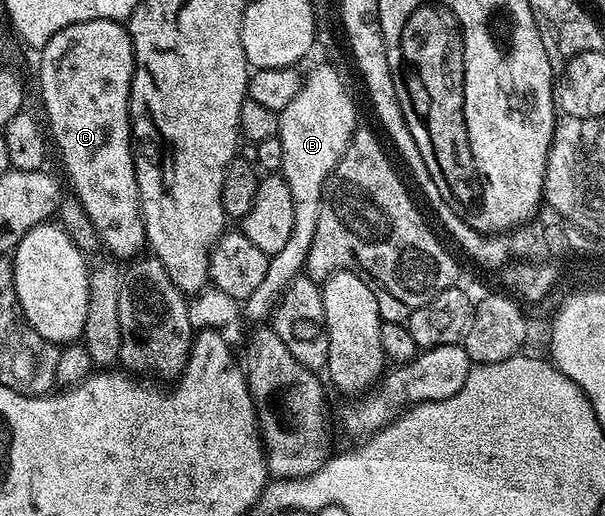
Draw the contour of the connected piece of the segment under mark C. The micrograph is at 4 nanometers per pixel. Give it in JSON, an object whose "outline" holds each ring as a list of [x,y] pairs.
{"outline":[[[90,19],[86,23],[74,23],[70,27],[62,27],[62,31],[55,33],[49,41],[44,45],[43,49],[39,50],[38,57],[40,57],[40,101],[44,104],[44,113],[43,116],[46,118],[46,129],[50,134],[51,144],[54,146],[55,152],[56,149],[60,152],[60,161],[64,164],[64,169],[68,172],[68,181],[67,184],[70,186],[72,184],[72,189],[74,192],[75,200],[79,201],[80,206],[86,211],[86,215],[90,215],[90,223],[94,223],[96,228],[96,236],[98,238],[99,244],[101,246],[105,245],[107,252],[111,254],[113,258],[121,259],[132,259],[137,256],[145,248],[146,242],[144,239],[144,219],[140,216],[140,192],[138,191],[138,179],[136,178],[136,168],[132,162],[132,123],[128,119],[128,96],[130,95],[130,87],[132,86],[132,72],[136,69],[136,60],[134,59],[134,47],[132,46],[132,37],[129,35],[127,28],[119,21],[111,21],[110,19]]]}

